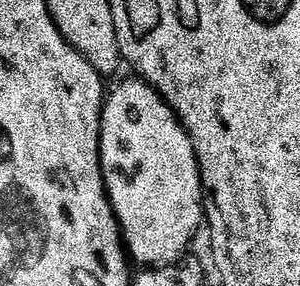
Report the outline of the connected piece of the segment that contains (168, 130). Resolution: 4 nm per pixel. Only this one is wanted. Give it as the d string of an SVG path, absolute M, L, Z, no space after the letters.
M132 78L123 80L114 91L112 88L103 100L100 127L101 181L105 184L108 205L113 210L113 219L119 228L120 238L123 240L131 259L149 259L149 263L157 263L161 267L161 259L166 259L166 261L169 259L180 260L184 256L184 251L188 249L193 234L198 234L201 231L201 227L197 224L197 198L203 194L201 189L201 167L197 163L197 154L193 148L193 142L176 113L170 109L169 104L162 99L160 93L154 87L150 87L148 83L140 78Z

